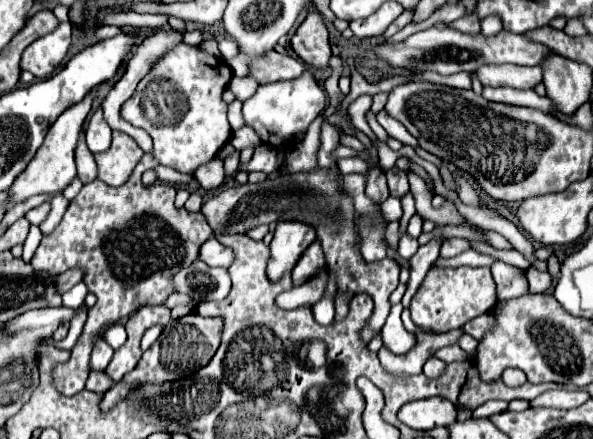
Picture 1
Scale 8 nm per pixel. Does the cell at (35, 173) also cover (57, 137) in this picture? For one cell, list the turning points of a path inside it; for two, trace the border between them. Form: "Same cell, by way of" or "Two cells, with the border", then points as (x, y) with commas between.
Same cell, by way of (48, 154)

